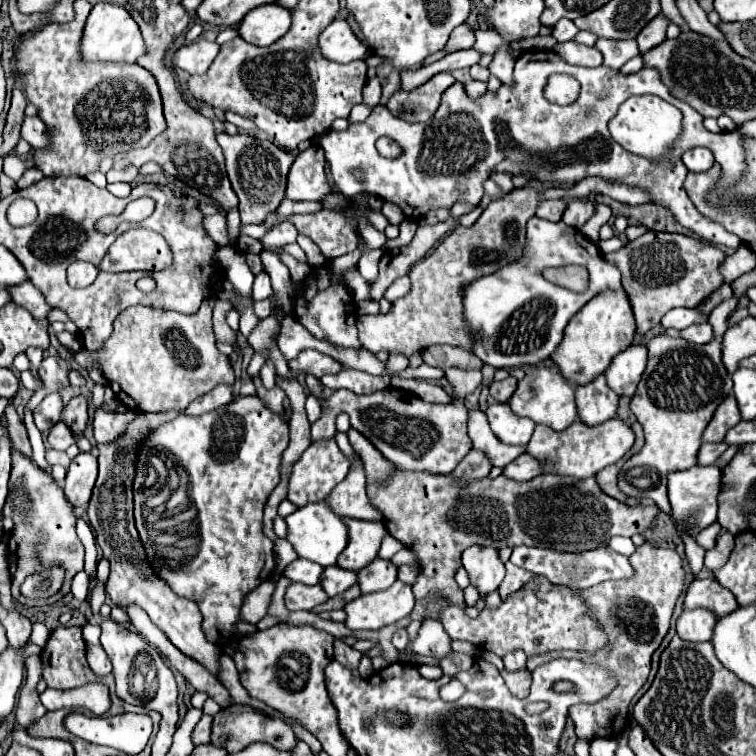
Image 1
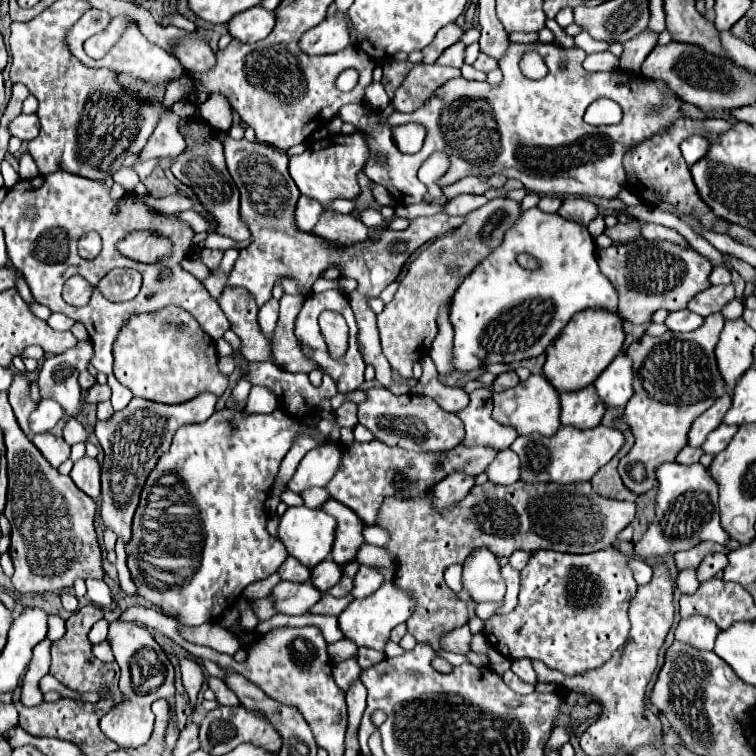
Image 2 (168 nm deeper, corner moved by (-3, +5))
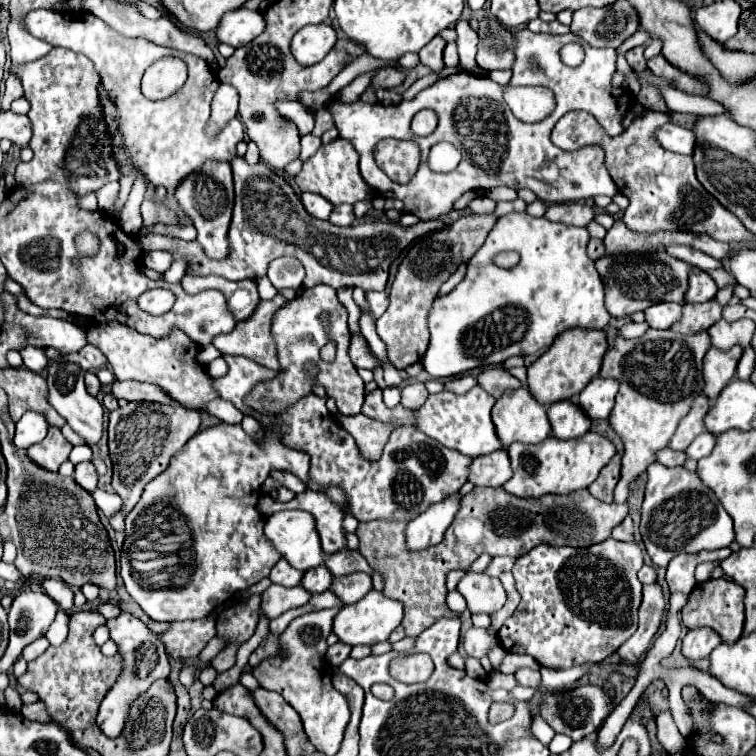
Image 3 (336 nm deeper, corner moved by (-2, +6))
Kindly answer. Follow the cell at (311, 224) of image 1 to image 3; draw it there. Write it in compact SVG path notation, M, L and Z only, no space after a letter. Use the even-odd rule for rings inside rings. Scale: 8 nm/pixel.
M343 204L343 206L337 206L329 218L331 224L337 224L337 226L351 226L355 220L355 212L353 212L353 206L351 204Z

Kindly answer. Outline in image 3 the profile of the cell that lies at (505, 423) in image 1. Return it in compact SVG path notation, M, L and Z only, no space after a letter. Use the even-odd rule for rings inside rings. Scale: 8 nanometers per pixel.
M479 386L471 388L463 396L457 396L447 390L439 394L429 394L427 402L419 410L415 410L415 420L417 430L465 456L477 458L499 450L499 438L495 436L495 428L491 422L491 396Z

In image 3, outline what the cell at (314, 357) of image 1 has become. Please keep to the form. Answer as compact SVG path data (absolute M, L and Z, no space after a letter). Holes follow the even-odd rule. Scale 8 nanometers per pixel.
M275 296L269 302L259 302L251 318L237 322L235 330L229 334L215 336L213 346L221 352L221 356L245 356L259 366L279 370L277 348L273 336L269 332L271 318L277 308L281 308L287 300L283 296Z

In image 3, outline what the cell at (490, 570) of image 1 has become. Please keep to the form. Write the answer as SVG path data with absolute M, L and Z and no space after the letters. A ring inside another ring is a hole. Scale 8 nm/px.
M467 572L457 584L457 592L467 600L471 614L493 614L505 604L505 590L497 578Z

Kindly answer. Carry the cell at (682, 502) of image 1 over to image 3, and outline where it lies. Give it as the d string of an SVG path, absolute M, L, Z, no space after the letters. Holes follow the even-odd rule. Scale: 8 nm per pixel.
M653 462L647 468L647 476L645 500L641 506L641 538L655 566L665 568L677 554L717 550L733 542L731 516L725 512L713 492L703 486L695 472L689 472L683 466L663 468L663 464Z

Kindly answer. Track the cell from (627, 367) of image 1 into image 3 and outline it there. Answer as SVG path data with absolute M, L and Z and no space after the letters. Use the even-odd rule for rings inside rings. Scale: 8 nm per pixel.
M593 378L579 394L579 406L591 420L605 420L611 414L619 384L607 378Z

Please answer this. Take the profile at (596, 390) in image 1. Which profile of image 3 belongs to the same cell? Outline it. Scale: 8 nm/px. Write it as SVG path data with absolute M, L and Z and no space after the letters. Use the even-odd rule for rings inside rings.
M557 402L547 408L547 416L551 422L551 434L569 440L569 438L579 438L591 428L591 420L583 416L583 410L573 404L573 402Z

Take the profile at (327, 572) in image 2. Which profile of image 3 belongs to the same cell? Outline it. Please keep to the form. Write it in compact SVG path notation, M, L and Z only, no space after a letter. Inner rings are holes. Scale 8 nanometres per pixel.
M321 564L321 566L311 568L311 570L305 572L305 576L303 576L303 580L301 580L301 586L303 586L307 592L317 594L317 592L325 592L325 590L329 590L331 580L333 580L331 572Z

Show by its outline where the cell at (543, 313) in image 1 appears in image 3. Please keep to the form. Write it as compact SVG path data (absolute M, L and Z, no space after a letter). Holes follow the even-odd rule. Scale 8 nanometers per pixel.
M511 212L501 216L491 228L485 244L469 260L465 278L445 296L437 296L431 304L427 326L429 326L429 348L423 356L423 368L431 378L451 378L461 372L503 364L509 356L527 356L541 348L549 348L553 340L571 328L603 330L609 324L609 312L603 304L603 282L595 270L593 260L585 254L589 234L585 228L555 224L545 218L533 218L525 212ZM501 250L515 250L523 260L511 268L499 268L493 264L495 254Z

